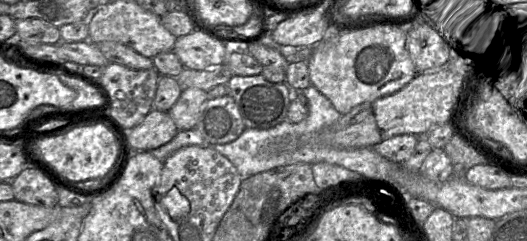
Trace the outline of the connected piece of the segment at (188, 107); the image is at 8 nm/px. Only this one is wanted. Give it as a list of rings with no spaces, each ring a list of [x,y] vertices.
[[[199,88],[183,89],[182,93],[168,111],[179,131],[196,127],[203,105],[208,100],[208,92]]]

